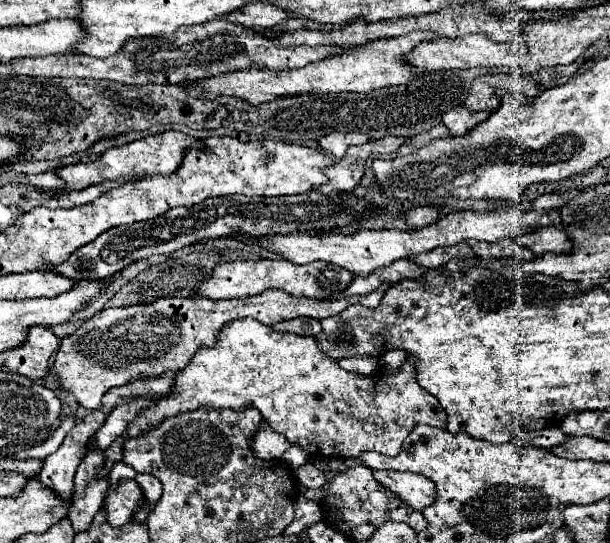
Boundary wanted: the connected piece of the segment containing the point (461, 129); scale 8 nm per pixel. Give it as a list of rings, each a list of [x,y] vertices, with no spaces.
[[[453,108],[449,112],[443,114],[441,122],[447,126],[447,130],[451,132],[451,136],[465,136],[469,130],[473,130],[477,124],[481,124],[483,120],[487,120],[491,112],[469,112],[467,108]]]

